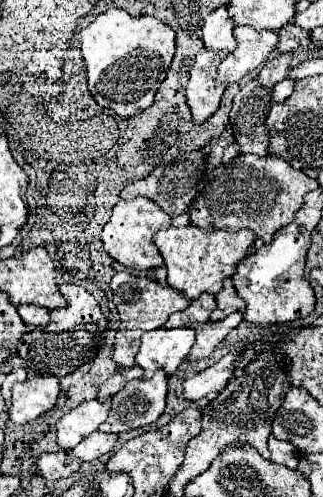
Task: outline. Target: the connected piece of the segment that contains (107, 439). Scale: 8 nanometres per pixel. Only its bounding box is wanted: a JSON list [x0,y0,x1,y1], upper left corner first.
[69,430,117,462]

